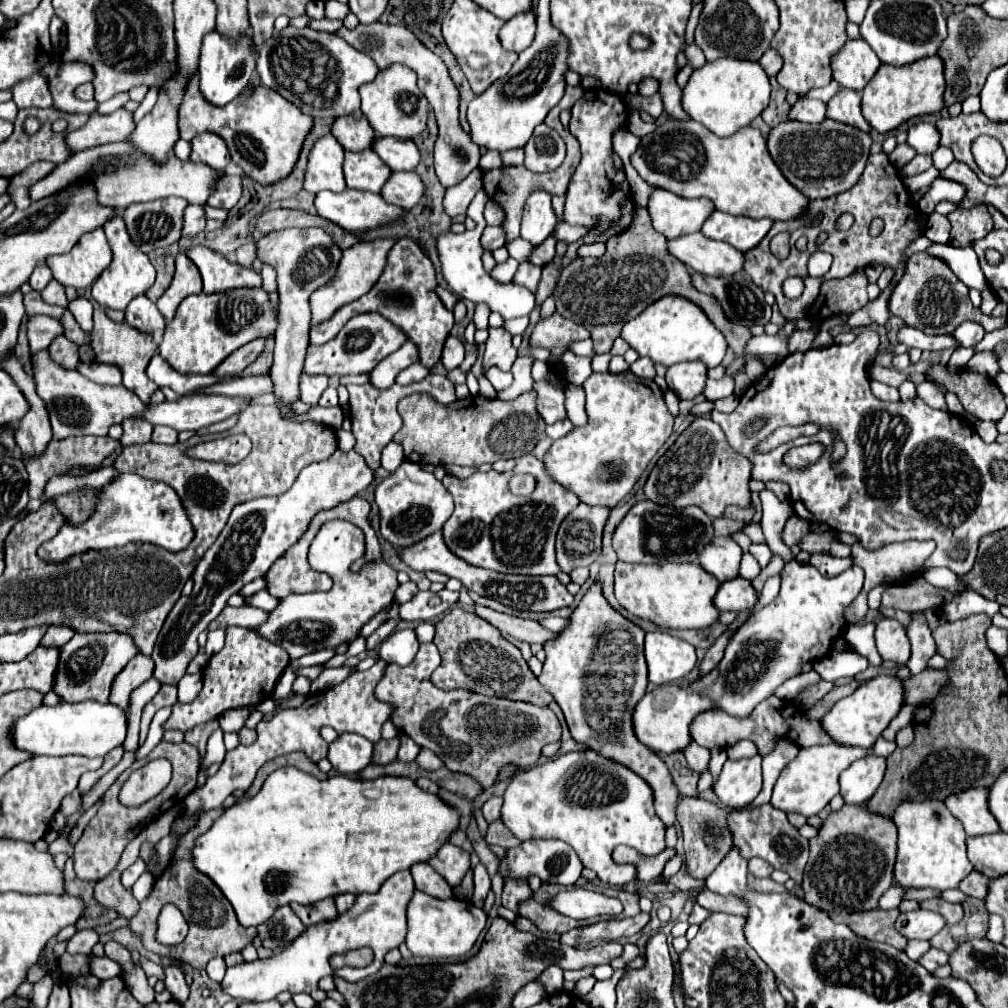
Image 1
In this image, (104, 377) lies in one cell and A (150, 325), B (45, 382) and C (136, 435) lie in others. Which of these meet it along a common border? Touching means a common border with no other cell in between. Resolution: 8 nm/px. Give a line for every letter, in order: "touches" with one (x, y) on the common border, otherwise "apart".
A: apart
B: touches (96, 382)
C: apart

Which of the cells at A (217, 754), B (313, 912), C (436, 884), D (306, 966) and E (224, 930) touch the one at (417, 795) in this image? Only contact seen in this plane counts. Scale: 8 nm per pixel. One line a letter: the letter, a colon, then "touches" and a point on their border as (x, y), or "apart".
A: apart
B: touches (313, 902)
C: touches (418, 862)
D: touches (383, 882)
E: touches (214, 881)

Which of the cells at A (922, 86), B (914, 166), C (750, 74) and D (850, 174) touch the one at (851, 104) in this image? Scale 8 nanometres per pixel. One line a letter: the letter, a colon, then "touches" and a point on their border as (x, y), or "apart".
A: touches (862, 113)
B: apart
C: apart
D: touches (849, 124)

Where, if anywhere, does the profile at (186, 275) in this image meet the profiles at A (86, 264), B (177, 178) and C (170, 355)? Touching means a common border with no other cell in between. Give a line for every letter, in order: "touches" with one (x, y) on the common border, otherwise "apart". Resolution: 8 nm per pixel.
A: apart
B: apart
C: touches (180, 303)

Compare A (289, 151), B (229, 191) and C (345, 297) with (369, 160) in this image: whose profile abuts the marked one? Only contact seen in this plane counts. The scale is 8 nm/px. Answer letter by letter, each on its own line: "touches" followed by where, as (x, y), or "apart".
A: apart
B: apart
C: apart

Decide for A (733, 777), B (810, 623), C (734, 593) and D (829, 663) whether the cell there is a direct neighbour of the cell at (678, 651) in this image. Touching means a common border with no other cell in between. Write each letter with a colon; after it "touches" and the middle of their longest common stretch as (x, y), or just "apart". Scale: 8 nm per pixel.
A: apart
B: touches (667, 683)
C: apart
D: apart

